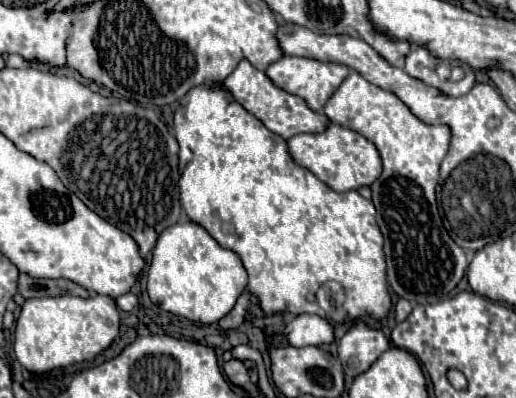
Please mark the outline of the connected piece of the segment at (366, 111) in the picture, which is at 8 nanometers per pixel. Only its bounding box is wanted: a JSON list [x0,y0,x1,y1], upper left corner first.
[324,71,468,303]

